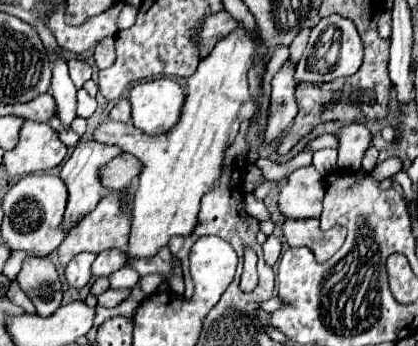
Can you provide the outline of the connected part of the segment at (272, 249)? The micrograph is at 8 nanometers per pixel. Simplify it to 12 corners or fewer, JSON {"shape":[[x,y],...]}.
{"shape":[[270,235],[264,243],[264,261],[274,265],[280,255],[280,241]]}

